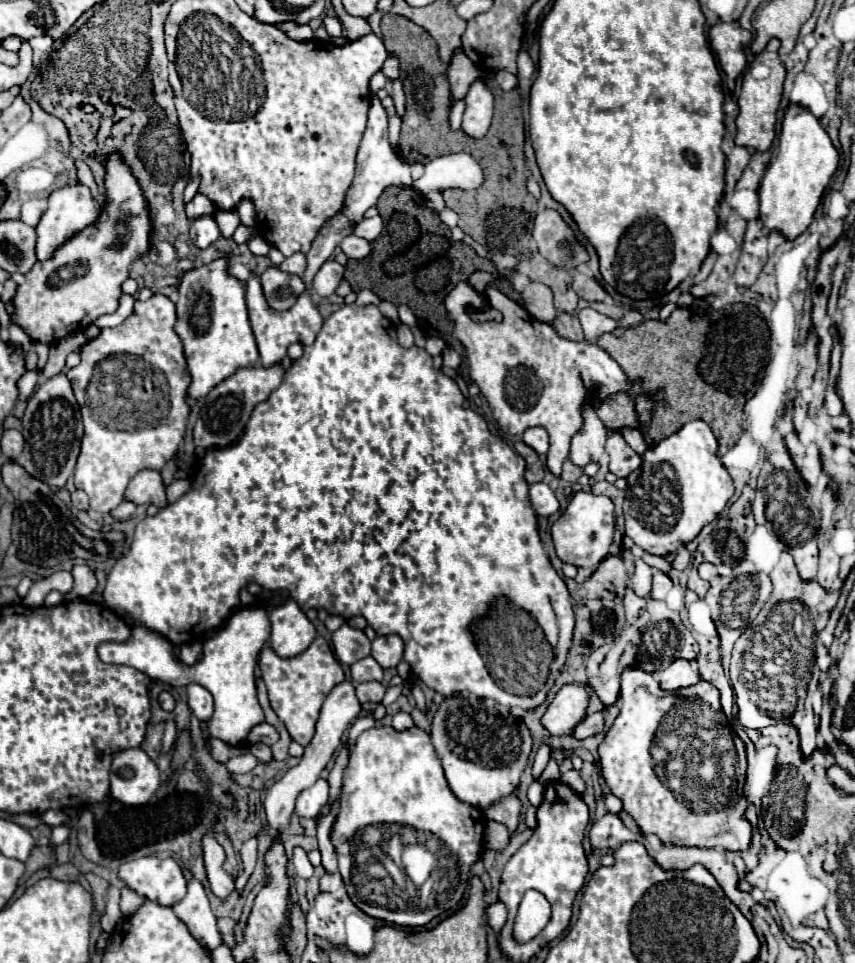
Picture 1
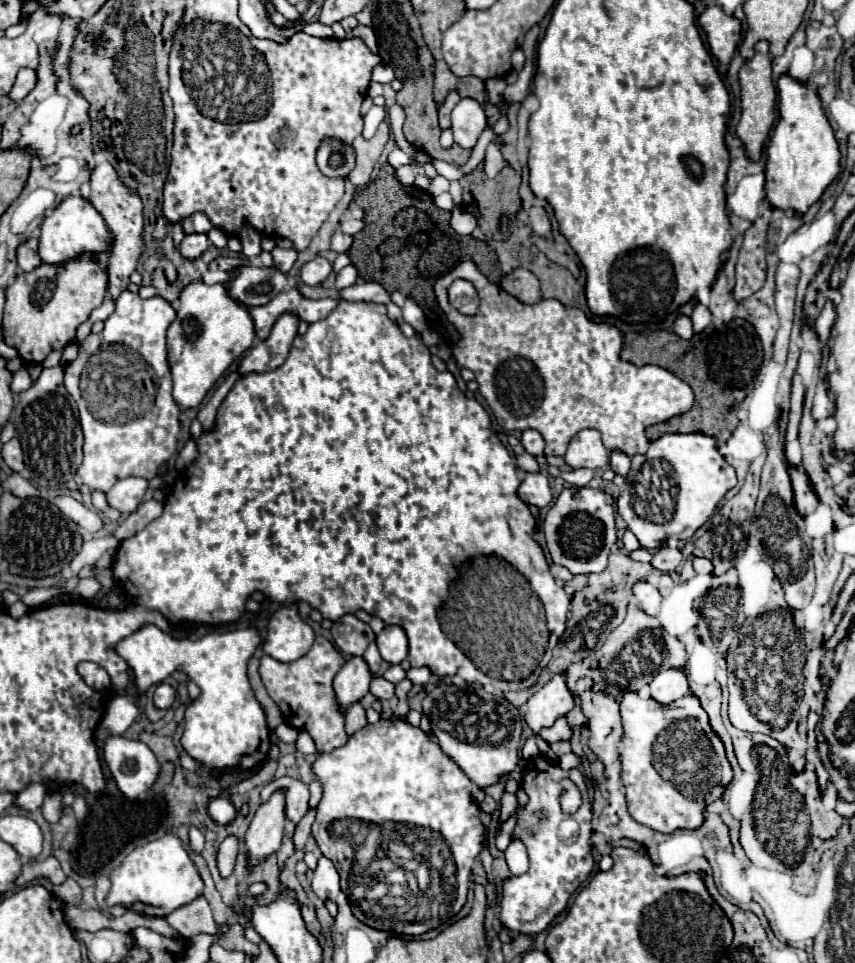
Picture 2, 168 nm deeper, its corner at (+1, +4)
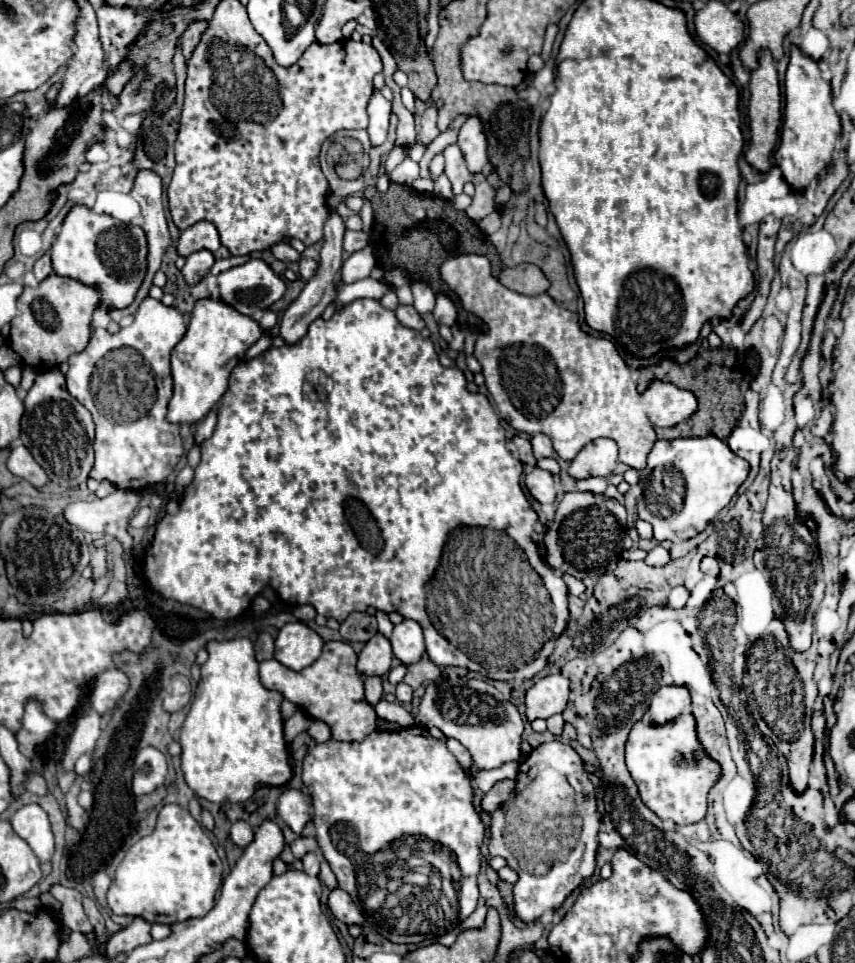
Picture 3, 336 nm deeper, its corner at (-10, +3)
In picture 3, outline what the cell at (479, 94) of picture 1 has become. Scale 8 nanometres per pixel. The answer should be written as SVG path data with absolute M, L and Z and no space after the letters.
M472 115L466 119L458 133L458 145L464 153L466 165L470 173L478 173L484 169L488 161L488 139L484 131L484 123L478 115Z

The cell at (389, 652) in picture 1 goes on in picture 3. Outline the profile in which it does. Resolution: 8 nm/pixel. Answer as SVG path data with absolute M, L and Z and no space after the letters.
M404 619L400 625L394 627L394 633L390 637L390 643L392 643L394 655L404 665L418 663L420 657L426 651L422 629L420 629L420 625L416 621L410 621L410 619Z

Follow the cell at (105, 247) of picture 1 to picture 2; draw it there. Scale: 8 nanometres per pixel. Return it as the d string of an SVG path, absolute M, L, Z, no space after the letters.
M83 256L61 266L41 264L39 268L17 276L5 290L3 340L17 348L27 364L43 364L49 352L63 350L75 340L77 328L99 308L107 294L107 272L91 256Z

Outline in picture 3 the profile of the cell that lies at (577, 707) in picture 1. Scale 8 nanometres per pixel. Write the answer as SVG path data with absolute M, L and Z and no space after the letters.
M562 673L544 677L526 693L526 717L534 721L562 713L568 707L568 699L570 681Z

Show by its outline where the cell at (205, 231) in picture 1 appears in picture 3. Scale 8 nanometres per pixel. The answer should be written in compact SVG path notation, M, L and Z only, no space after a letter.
M200 249L200 251L192 253L192 255L188 255L186 265L182 267L182 275L184 275L184 279L186 279L190 285L194 285L194 283L198 283L198 281L210 271L212 265L214 265L214 255L212 255L212 251Z

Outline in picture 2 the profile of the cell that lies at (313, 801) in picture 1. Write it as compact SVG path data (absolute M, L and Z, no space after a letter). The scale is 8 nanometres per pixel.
M279 778L269 782L263 792L261 792L261 800L267 800L273 792L283 790L285 792L285 816L291 822L299 822L305 812L309 810L307 802L309 802L309 790L301 780L293 780L293 778Z

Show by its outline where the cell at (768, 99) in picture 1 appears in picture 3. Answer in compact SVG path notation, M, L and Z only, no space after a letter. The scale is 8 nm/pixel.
M762 49L758 53L758 69L750 71L750 105L748 105L748 117L750 117L750 131L752 131L752 143L746 153L746 161L758 169L758 171L768 171L770 169L770 157L774 151L774 145L778 141L778 127L780 127L780 107L782 107L782 97L780 97L780 83L778 83L778 71L776 71L776 61L772 59L768 49Z

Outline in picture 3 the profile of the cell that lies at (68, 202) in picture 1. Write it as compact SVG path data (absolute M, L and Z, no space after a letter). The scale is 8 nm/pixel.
M74 205L70 209L50 249L50 255L56 275L72 277L96 287L102 293L100 305L106 305L108 309L128 307L136 297L136 287L140 287L146 271L144 231L140 227L126 225L110 215L94 213L86 205Z

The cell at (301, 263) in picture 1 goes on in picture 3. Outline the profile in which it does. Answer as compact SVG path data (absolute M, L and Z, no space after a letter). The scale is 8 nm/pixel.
M288 243L272 245L272 255L280 261L298 261L300 259L300 253L294 247L290 247Z

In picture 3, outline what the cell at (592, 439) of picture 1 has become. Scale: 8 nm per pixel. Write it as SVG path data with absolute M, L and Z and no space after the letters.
M596 439L588 443L570 465L570 475L574 479L586 479L586 477L606 477L610 475L618 465L618 447L612 443L612 439Z

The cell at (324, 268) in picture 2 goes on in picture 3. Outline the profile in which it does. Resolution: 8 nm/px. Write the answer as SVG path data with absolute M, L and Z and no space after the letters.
M300 259L300 277L302 279L312 279L316 275L316 269L318 269L318 261L314 259Z

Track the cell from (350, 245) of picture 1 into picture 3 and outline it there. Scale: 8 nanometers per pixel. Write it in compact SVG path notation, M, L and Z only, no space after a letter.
M346 231L344 233L344 251L356 253L368 245L368 237L362 231Z

